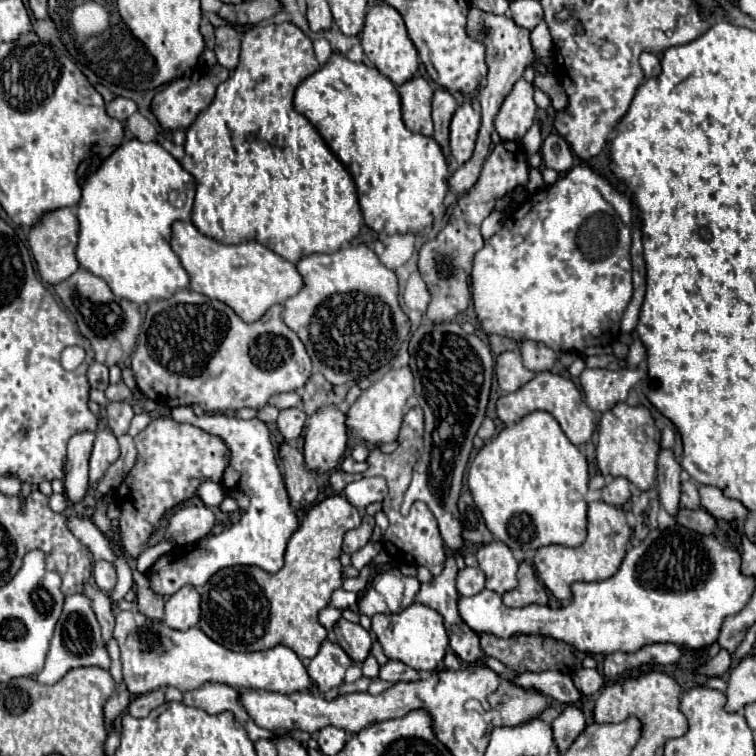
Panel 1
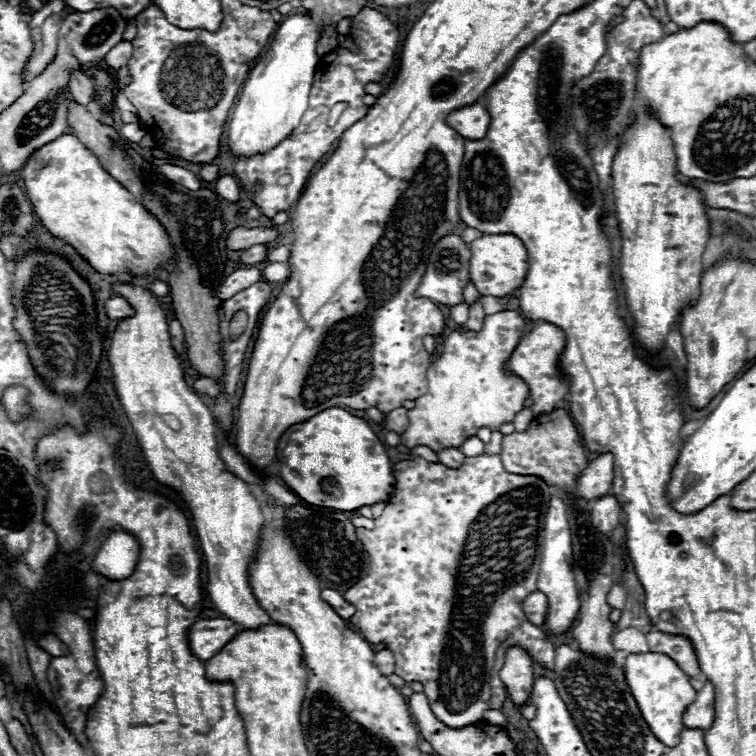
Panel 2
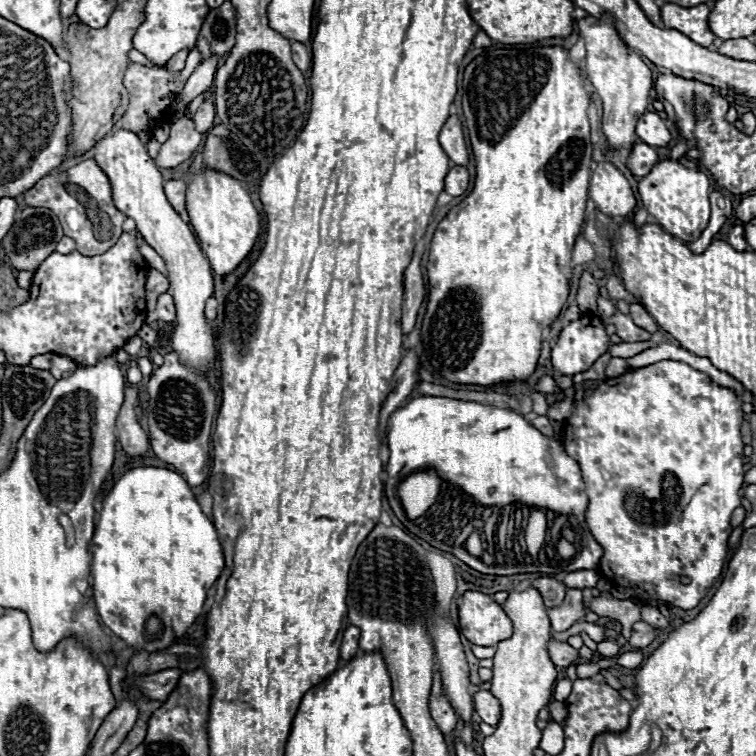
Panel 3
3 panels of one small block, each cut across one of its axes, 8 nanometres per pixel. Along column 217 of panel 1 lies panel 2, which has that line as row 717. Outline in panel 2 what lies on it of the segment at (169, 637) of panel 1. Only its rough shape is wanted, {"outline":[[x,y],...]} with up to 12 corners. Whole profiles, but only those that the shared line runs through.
{"outline":[[660,652],[628,654],[624,678],[642,718],[676,746],[696,690]]}

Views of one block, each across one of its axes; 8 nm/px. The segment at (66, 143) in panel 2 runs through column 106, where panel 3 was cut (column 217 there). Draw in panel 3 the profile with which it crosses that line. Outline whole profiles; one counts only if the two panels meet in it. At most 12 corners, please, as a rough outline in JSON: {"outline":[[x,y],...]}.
{"outline":[[188,178],[190,224],[220,276],[252,252],[260,216],[242,184]]}

